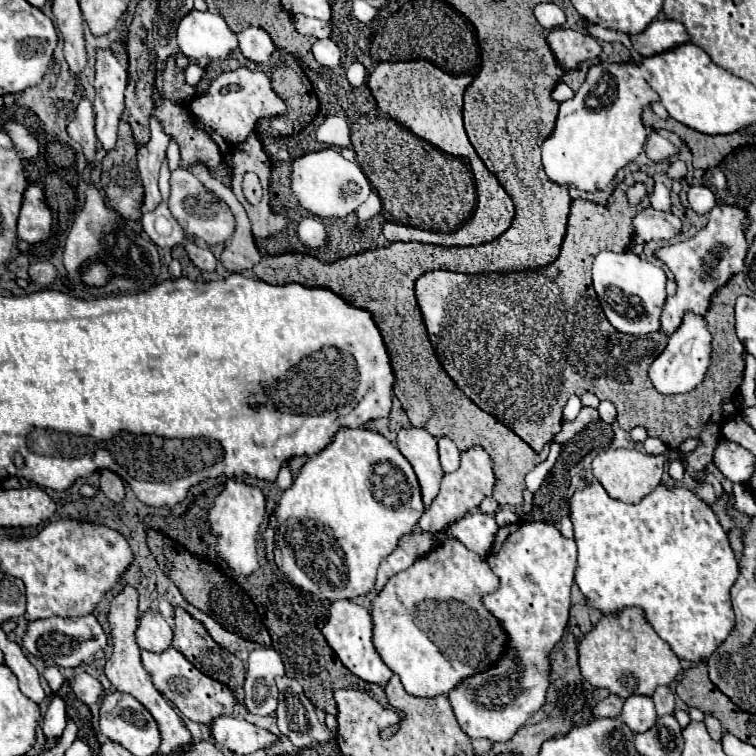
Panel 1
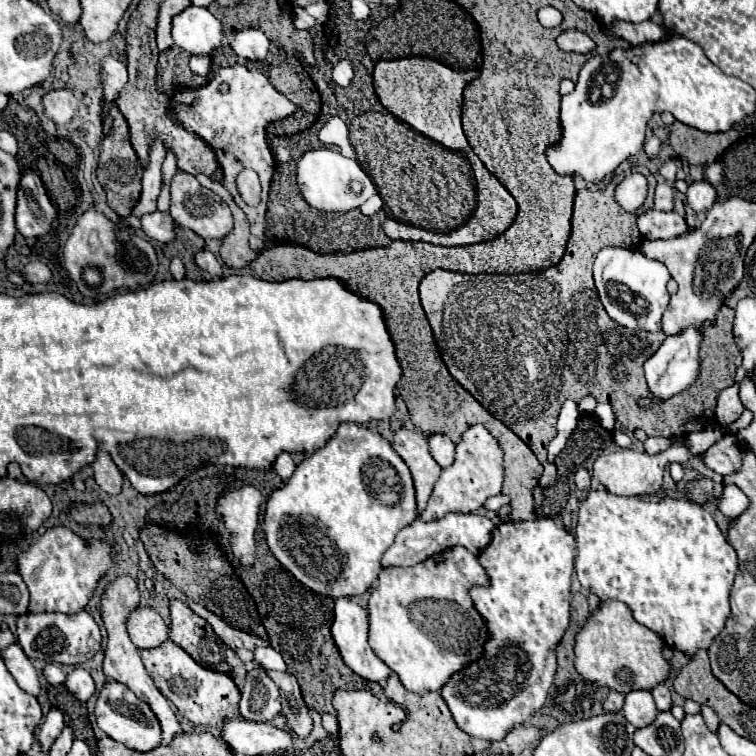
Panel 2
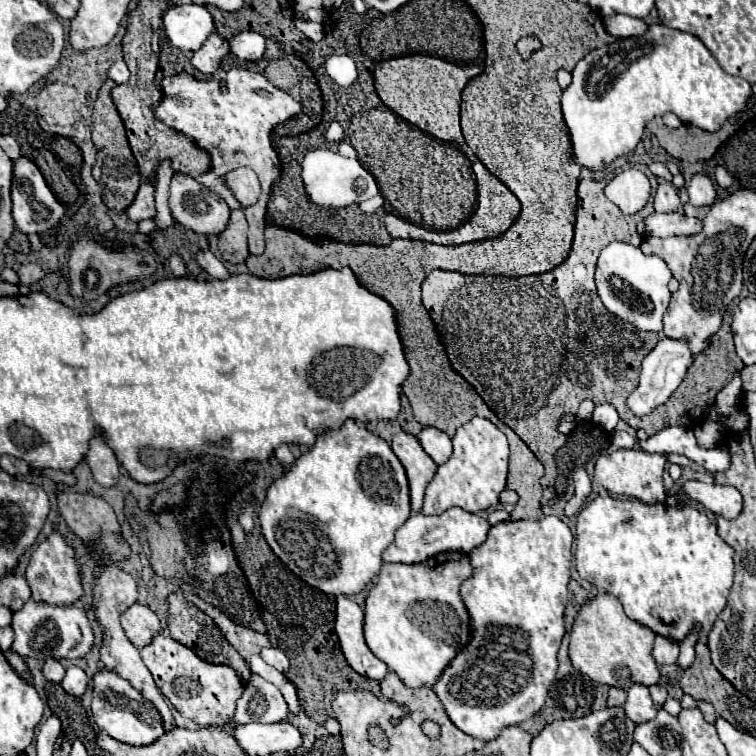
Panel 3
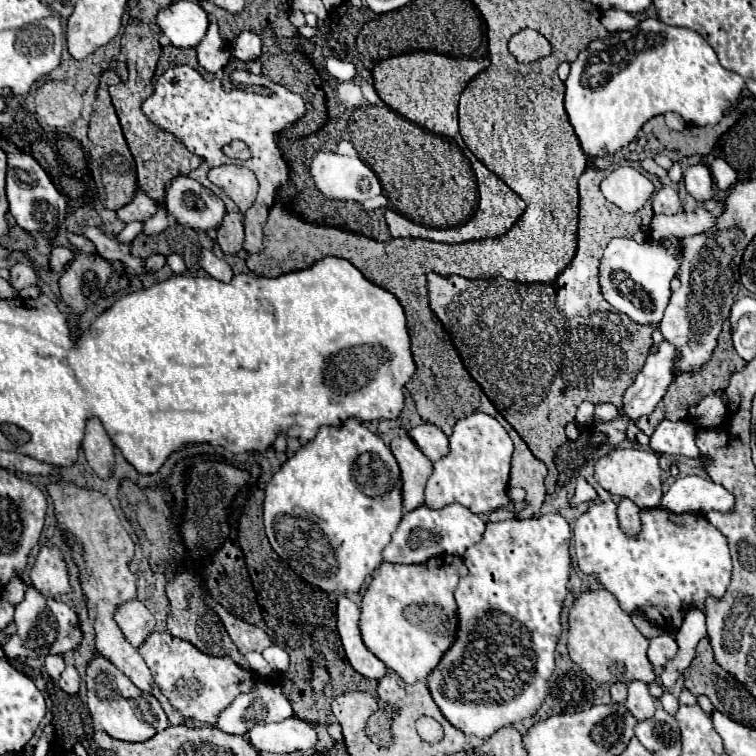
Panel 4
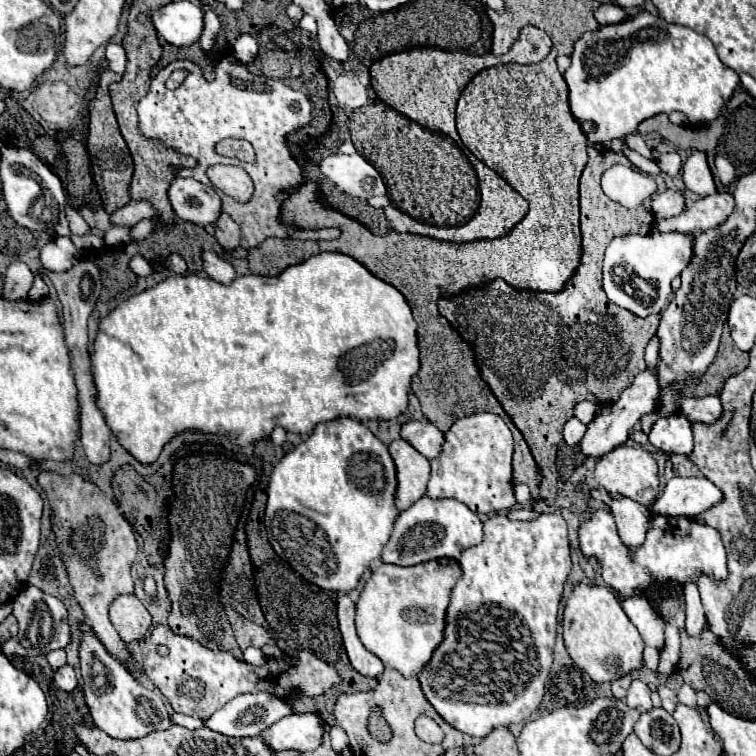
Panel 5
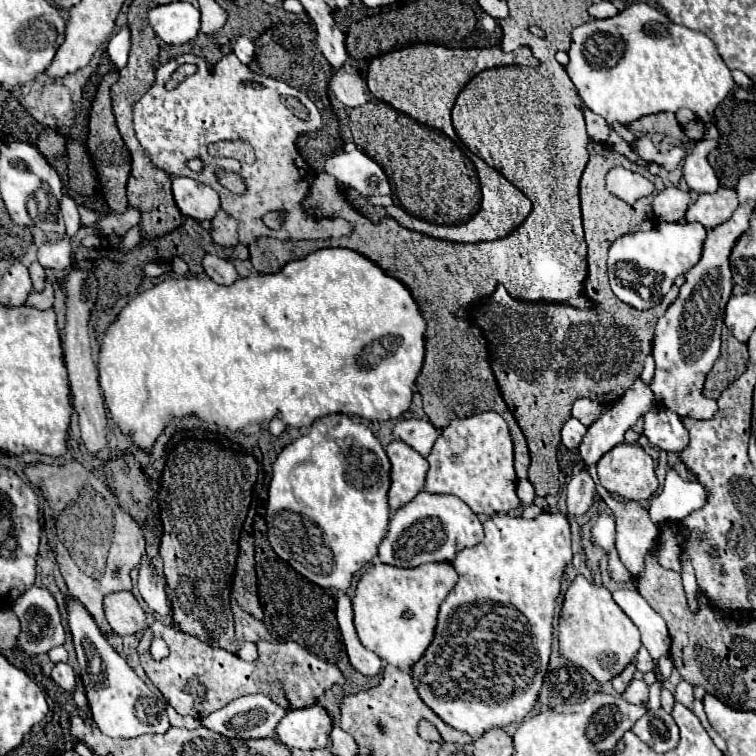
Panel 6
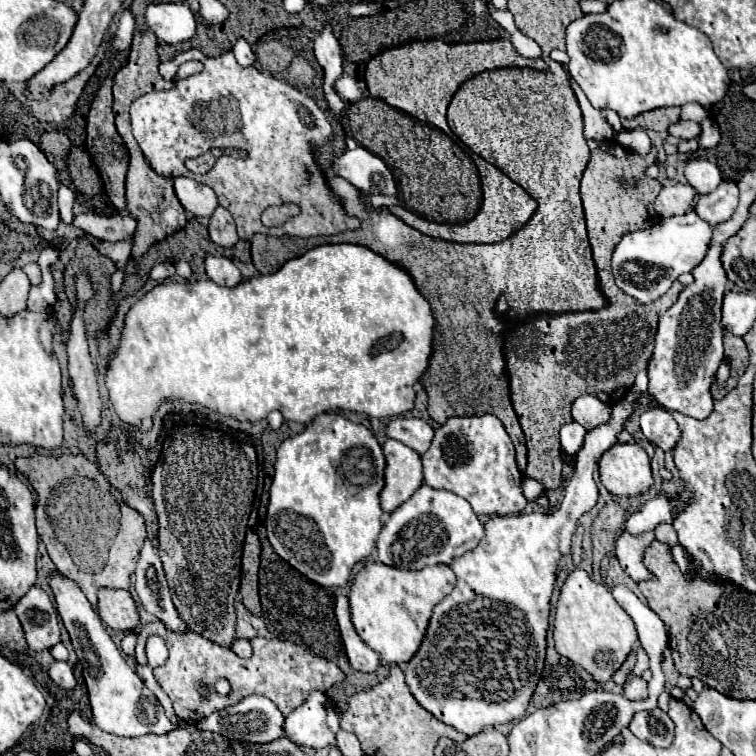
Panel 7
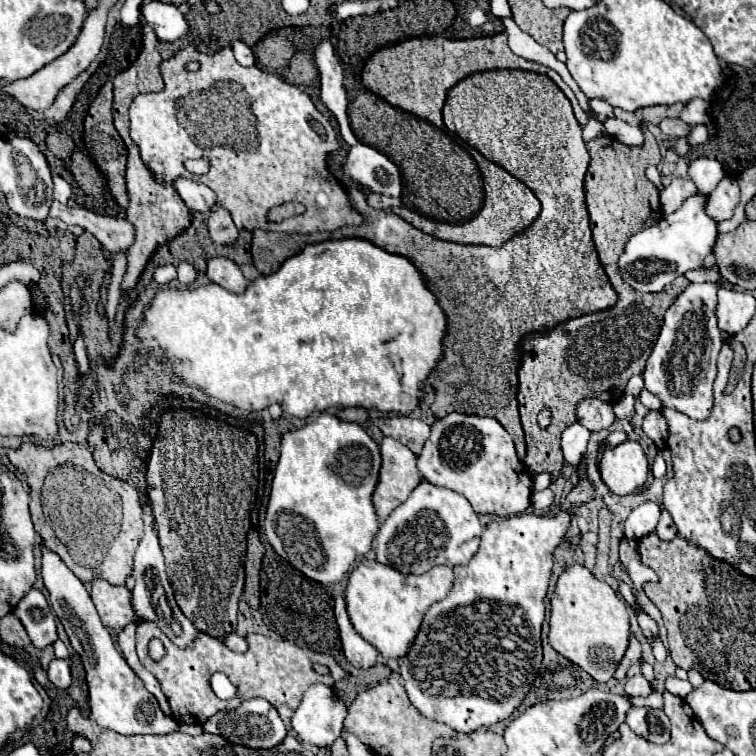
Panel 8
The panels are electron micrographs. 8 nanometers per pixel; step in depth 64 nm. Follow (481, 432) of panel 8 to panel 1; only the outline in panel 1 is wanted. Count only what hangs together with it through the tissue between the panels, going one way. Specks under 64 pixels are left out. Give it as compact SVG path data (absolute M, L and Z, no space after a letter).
M468 448L460 454L460 468L456 472L444 474L442 484L440 484L440 492L438 496L432 500L430 508L426 508L426 512L422 514L418 526L422 530L442 530L448 522L454 522L458 518L462 518L468 512L476 512L480 502L486 496L492 496L494 492L494 484L496 484L496 476L494 476L494 460L492 456L484 450L484 448Z

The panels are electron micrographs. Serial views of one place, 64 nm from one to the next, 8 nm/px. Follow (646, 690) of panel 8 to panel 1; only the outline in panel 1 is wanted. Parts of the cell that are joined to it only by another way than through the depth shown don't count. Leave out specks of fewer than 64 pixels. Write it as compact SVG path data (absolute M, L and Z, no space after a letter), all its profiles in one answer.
M634 694L624 700L622 708L622 720L634 730L634 732L646 732L654 726L658 714L654 708L654 702L650 696Z

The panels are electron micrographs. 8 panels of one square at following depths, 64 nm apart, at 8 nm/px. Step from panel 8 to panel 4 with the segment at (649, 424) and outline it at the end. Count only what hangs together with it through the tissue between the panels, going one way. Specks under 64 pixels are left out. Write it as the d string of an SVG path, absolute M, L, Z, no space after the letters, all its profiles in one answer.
M662 420L656 432L650 436L650 448L668 456L684 456L684 458L700 458L700 452L694 444L696 426L688 420Z

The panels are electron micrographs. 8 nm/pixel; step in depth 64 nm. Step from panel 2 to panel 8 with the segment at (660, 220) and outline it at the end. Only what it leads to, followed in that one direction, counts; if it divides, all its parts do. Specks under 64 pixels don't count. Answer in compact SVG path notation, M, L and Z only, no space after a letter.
M724 178L716 190L708 196L706 212L716 220L722 222L732 216L732 210L740 204L740 188L734 178Z

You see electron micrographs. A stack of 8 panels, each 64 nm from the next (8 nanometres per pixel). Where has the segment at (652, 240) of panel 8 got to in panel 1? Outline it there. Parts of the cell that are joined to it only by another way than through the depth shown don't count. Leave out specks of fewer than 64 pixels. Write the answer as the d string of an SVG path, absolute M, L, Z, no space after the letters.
M604 250L594 258L592 266L592 284L600 306L610 324L624 334L650 334L660 330L660 314L666 304L666 280L666 272L660 264L644 260L632 250Z

